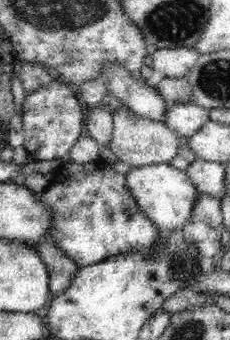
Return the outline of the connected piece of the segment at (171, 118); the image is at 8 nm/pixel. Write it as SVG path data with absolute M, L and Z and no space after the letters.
M193 100L186 103L167 103L167 122L171 130L178 133L179 138L183 135L193 136L210 119L209 111Z

